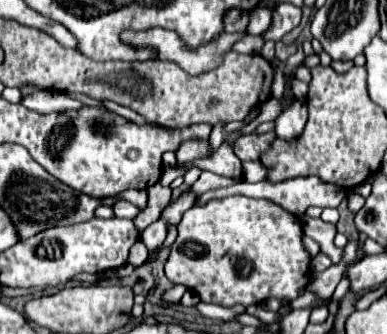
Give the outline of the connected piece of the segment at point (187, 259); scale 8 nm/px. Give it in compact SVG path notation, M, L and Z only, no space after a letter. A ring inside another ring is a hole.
M246 196L210 200L204 206L190 208L182 216L178 224L178 238L172 244L172 252L166 262L166 276L174 284L186 284L200 296L200 300L224 308L232 308L236 304L260 304L270 296L280 302L290 302L310 282L310 252L304 248L302 238L304 232L298 216L286 212L270 200L254 200Z

